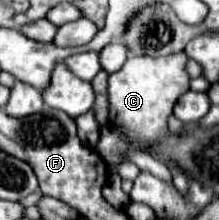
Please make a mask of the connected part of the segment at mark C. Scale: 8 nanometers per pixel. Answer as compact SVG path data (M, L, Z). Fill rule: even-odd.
M185 51L167 55L167 57L129 57L127 63L117 71L111 73L109 79L109 103L111 115L109 121L123 125L125 131L139 139L143 145L155 143L159 137L167 135L167 115L173 113L177 99L189 91L189 73L185 71L187 65Z

